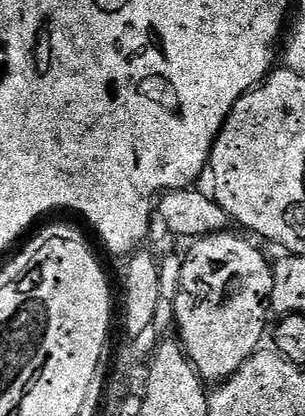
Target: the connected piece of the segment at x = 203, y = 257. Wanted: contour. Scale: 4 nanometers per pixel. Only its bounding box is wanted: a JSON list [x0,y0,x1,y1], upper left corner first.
[175,232,273,384]

